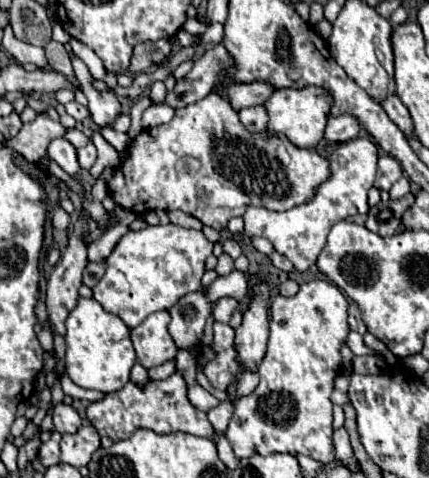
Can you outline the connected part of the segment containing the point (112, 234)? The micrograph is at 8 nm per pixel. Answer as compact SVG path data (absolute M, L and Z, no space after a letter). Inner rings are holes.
M115 225L113 229L109 229L107 233L103 233L97 241L89 243L89 259L91 261L101 261L105 257L111 255L113 247L117 245L117 241L129 231L127 225Z

